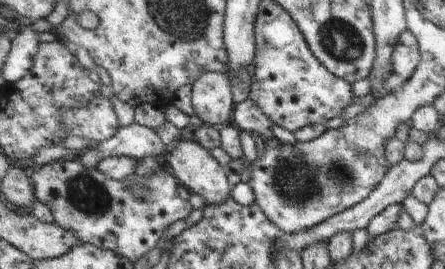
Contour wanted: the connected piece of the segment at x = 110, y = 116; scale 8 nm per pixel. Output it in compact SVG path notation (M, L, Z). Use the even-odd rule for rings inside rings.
M110 92L98 96L92 102L92 108L68 110L64 114L64 126L72 136L90 138L100 144L114 138L120 130L120 122L110 104Z

